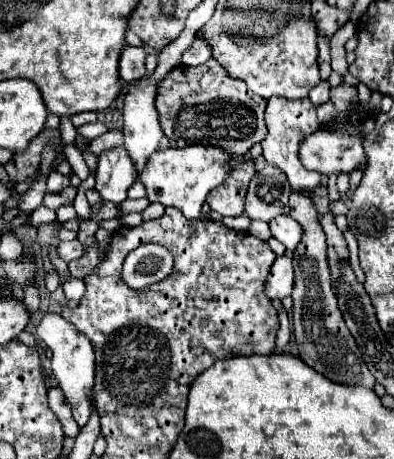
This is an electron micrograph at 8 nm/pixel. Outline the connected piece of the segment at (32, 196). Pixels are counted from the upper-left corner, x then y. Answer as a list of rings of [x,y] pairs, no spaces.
[[[42,175],[42,177],[38,177],[38,181],[32,185],[32,189],[22,195],[20,209],[26,211],[26,213],[32,213],[36,207],[42,205],[44,193],[46,193],[46,179],[44,179],[44,175]]]

